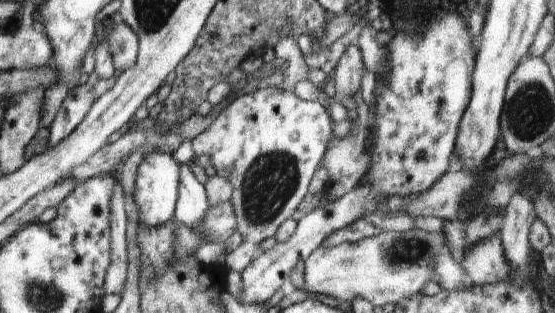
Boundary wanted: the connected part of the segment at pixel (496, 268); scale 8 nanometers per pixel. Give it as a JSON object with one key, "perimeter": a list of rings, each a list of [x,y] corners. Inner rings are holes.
{"perimeter":[[[500,233],[471,247],[463,256],[461,265],[472,285],[492,285],[509,278],[511,266],[504,256]]]}

